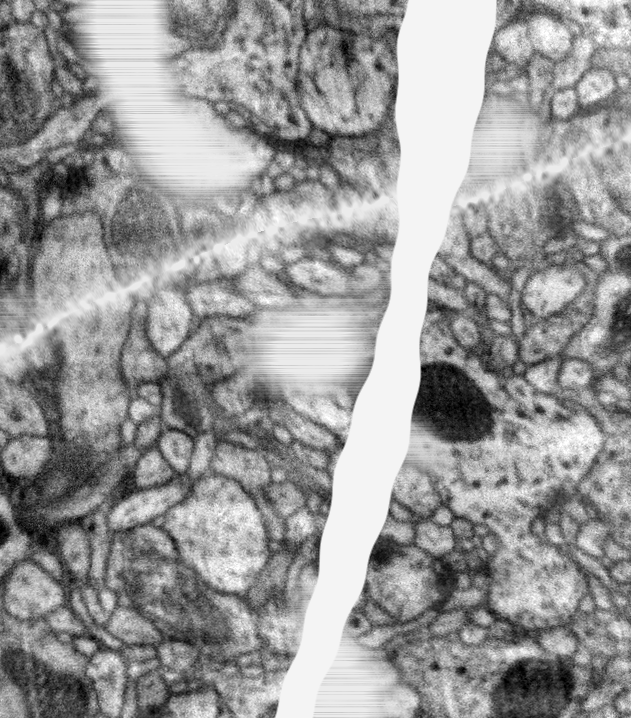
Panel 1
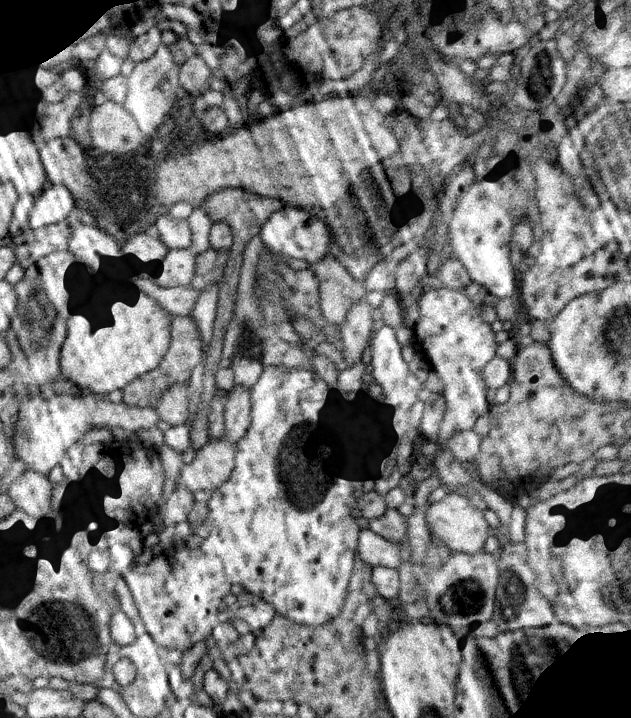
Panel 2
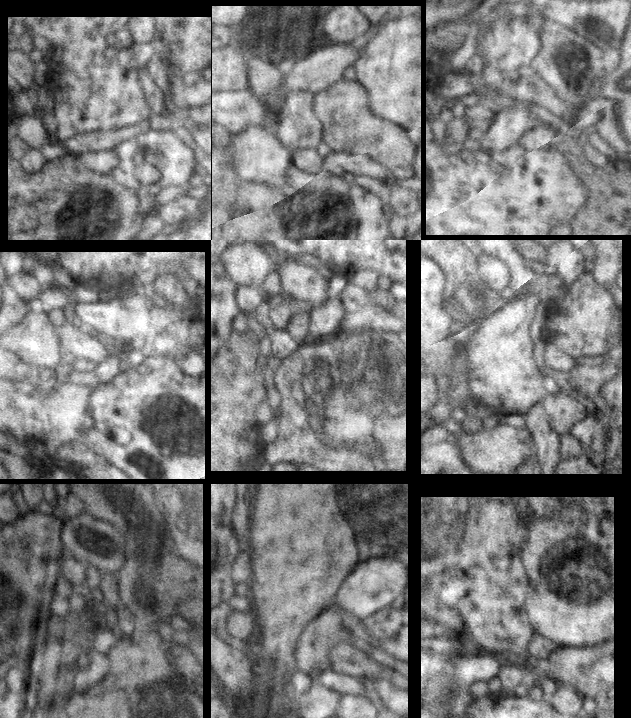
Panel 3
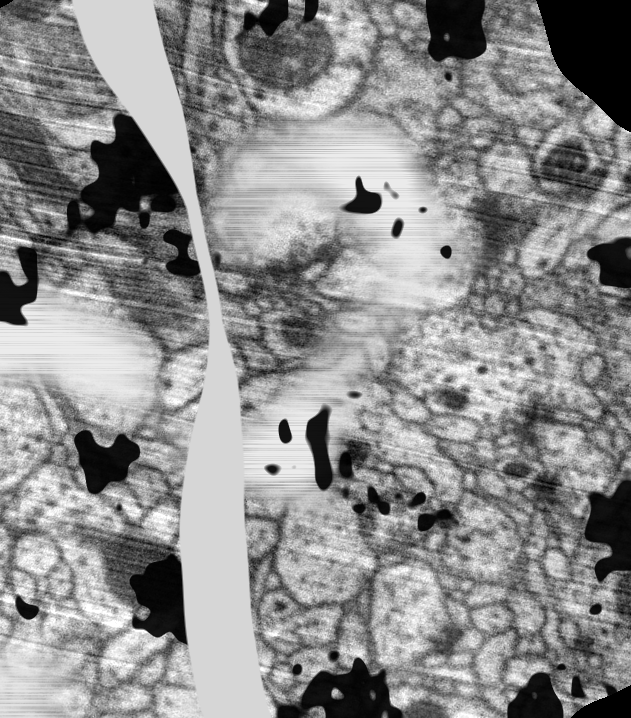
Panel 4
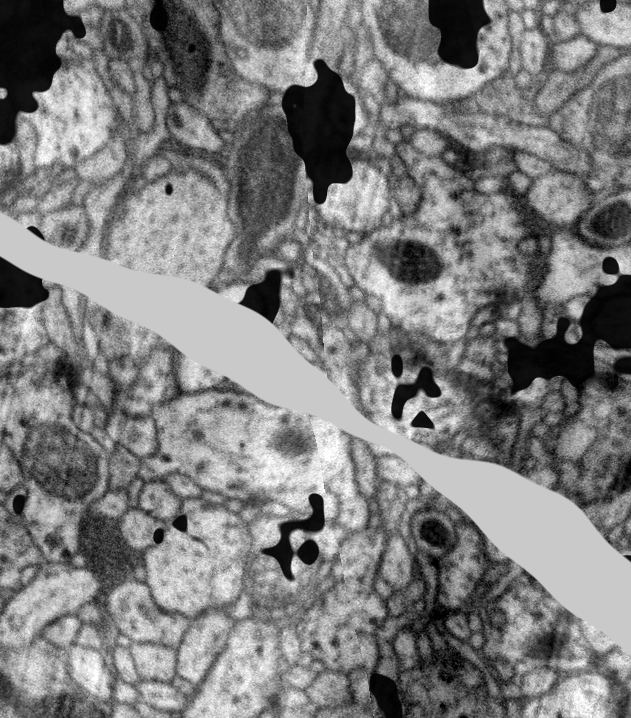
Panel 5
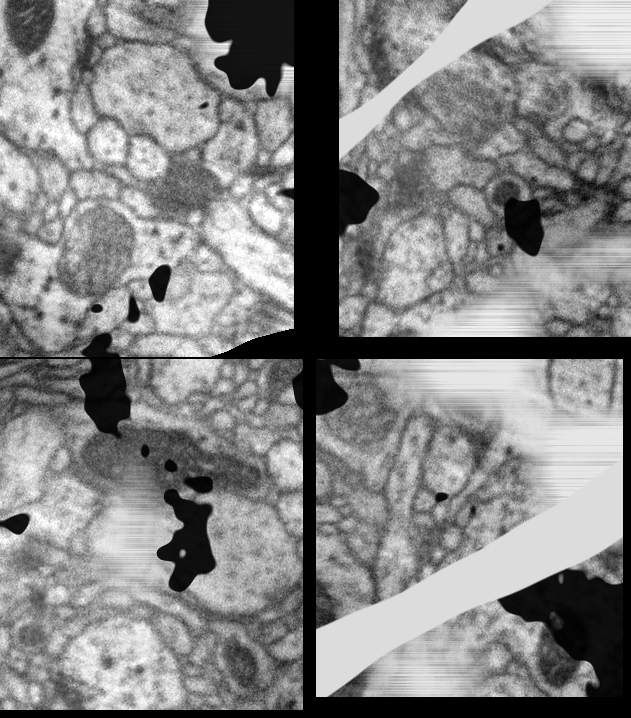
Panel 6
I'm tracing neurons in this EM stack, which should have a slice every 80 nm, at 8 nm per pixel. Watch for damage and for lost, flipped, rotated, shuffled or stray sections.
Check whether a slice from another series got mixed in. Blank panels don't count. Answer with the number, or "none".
none

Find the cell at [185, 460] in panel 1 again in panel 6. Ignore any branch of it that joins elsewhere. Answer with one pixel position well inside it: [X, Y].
[108, 140]

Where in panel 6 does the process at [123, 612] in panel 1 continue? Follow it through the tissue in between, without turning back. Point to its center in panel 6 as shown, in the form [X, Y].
[275, 119]

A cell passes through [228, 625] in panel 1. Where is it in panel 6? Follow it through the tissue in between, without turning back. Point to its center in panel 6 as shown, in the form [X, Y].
[232, 151]

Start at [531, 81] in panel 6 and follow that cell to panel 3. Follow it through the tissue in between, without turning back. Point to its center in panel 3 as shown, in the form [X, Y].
[177, 162]

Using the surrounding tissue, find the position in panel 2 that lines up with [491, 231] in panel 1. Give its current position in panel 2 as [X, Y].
[483, 442]

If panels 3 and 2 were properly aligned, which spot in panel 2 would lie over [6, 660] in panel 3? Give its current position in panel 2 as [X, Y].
[397, 28]

